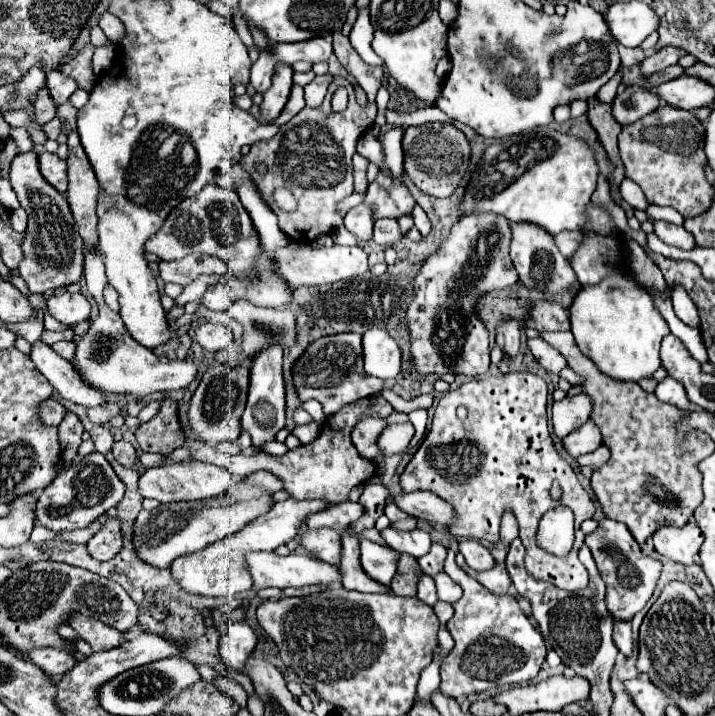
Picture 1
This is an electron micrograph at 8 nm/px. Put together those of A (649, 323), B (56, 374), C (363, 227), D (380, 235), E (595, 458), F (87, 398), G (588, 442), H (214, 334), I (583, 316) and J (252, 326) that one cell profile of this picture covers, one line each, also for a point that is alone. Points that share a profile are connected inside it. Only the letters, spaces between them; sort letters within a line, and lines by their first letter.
A I
B F
C
D
E
G
H
J

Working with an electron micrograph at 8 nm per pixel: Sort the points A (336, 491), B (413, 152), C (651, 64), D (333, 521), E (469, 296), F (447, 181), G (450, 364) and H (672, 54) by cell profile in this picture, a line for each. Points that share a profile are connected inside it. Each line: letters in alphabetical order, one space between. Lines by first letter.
A
B F
C H
D
E G

